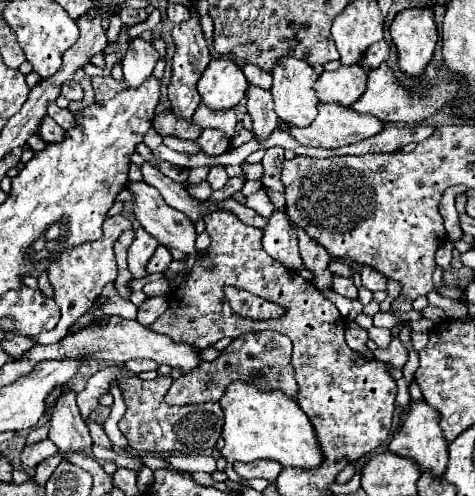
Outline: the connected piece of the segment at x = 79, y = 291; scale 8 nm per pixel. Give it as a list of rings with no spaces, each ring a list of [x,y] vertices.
[[[113,215],[107,217],[103,221],[103,237],[97,241],[89,241],[77,247],[71,247],[63,253],[63,257],[55,263],[51,263],[49,267],[49,283],[55,289],[55,303],[61,307],[61,319],[57,323],[57,327],[53,331],[49,331],[47,335],[37,335],[35,341],[39,345],[47,345],[47,343],[55,343],[61,341],[61,337],[67,333],[67,329],[87,311],[91,309],[93,301],[99,297],[101,289],[107,283],[113,283],[117,277],[117,263],[115,263],[115,253],[113,253],[113,245],[119,239],[119,235],[131,227],[131,221],[125,215]]]

